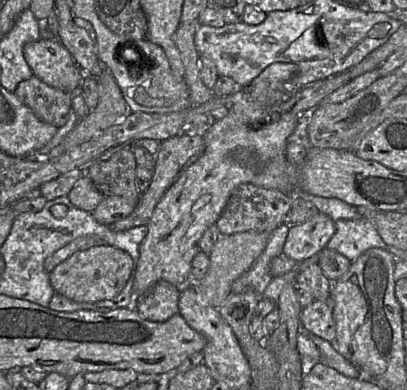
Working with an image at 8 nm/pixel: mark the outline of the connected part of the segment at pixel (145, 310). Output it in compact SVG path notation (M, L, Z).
M159 281L143 295L134 299L132 306L141 317L153 322L165 322L179 313L180 288Z

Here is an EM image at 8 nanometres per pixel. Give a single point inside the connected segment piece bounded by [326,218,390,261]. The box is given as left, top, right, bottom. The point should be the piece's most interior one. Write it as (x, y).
(351, 238)

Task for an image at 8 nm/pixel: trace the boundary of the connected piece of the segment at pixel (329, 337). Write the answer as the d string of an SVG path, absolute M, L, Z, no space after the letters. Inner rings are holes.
M315 299L303 307L300 313L300 324L310 333L329 343L335 339L336 326L328 301Z

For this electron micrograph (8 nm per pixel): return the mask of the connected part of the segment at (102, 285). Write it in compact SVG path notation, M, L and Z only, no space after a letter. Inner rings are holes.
M108 244L78 251L49 272L55 293L75 302L95 303L114 298L126 285L132 269L132 258L125 251Z

